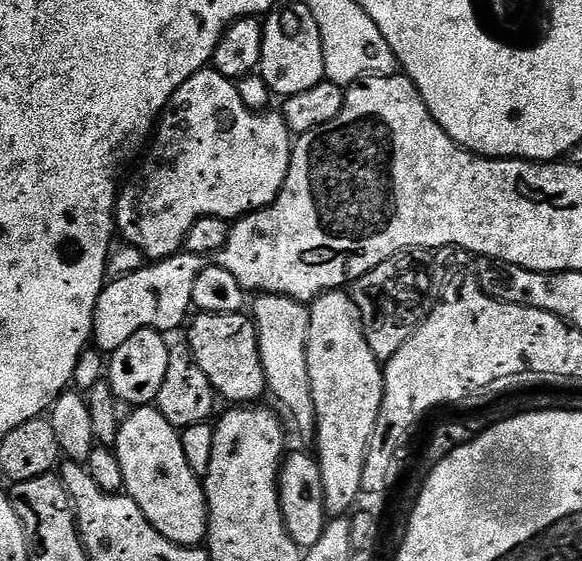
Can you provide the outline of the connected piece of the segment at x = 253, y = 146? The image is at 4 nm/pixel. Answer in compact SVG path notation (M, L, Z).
M212 68L196 72L188 80L184 80L184 84L180 84L180 88L176 88L176 92L170 97L169 104L162 111L162 117L156 123L152 141L145 151L145 154L147 154L146 159L142 162L142 167L127 182L125 179L124 185L121 187L118 203L114 205L114 221L116 223L117 233L122 238L121 241L125 245L140 248L142 255L147 260L171 258L173 254L179 253L185 247L188 232L192 228L192 224L196 224L196 220L200 220L204 216L216 216L217 218L227 220L237 220L244 214L250 214L254 210L272 205L278 193L281 192L284 180L290 171L292 135L290 129L286 127L286 121L283 120L281 113L270 113L255 112L247 108L244 100L240 100L240 92L238 91L237 85L231 79L220 76L220 72L216 72Z

